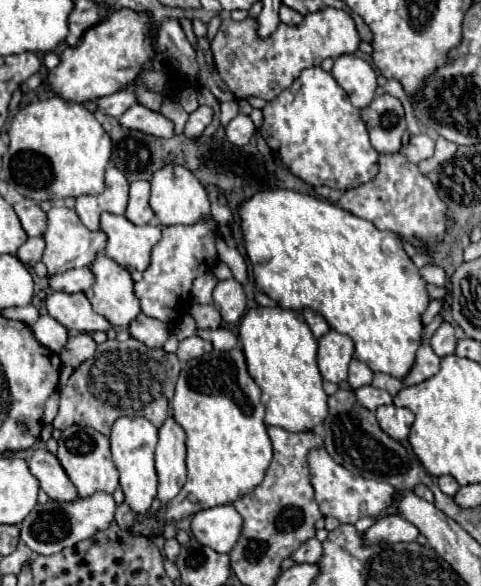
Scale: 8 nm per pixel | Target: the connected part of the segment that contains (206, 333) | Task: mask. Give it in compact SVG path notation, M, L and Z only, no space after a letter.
M198 328L196 336L204 338L204 340L210 340L216 350L232 350L238 342L238 338L226 328L216 328L216 330L200 330Z

